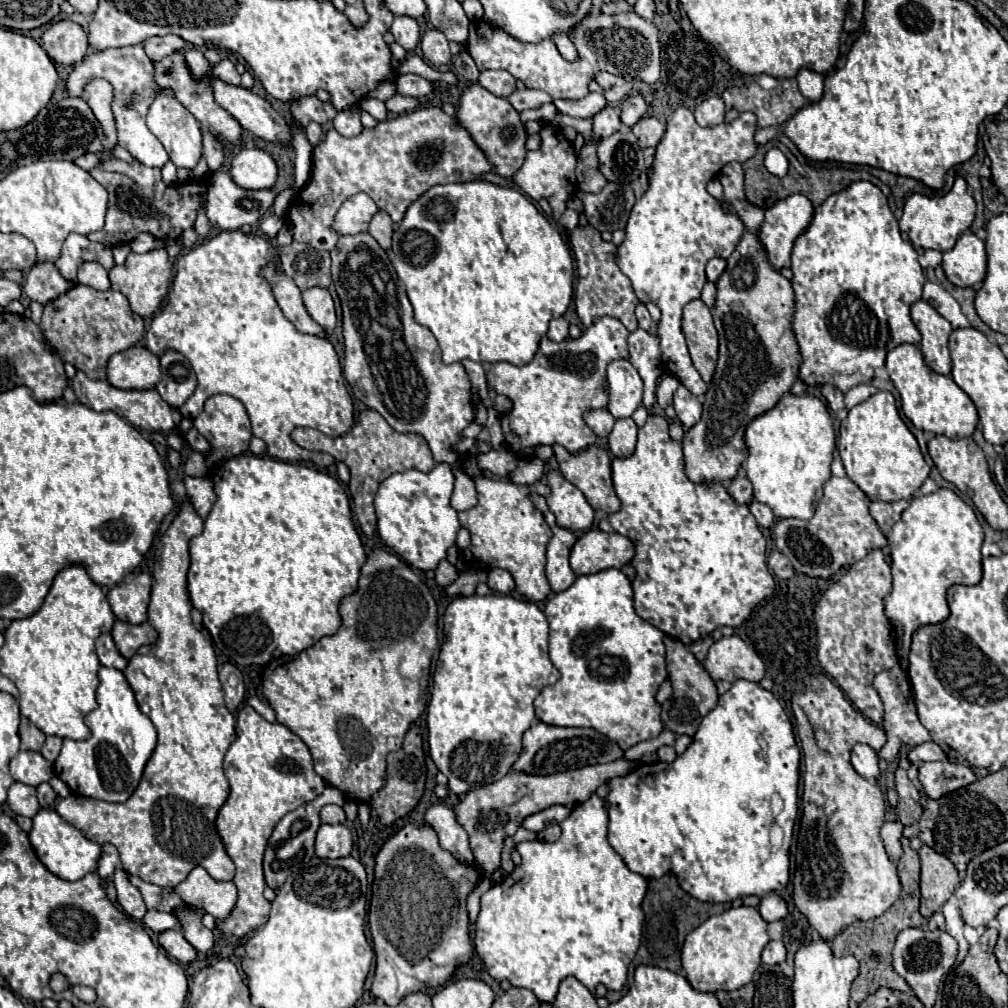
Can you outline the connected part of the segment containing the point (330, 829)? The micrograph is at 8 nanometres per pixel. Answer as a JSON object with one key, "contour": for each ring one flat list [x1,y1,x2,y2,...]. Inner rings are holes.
{"contour":[[322,824,316,834,318,858,342,858,352,852,352,834,344,824]]}

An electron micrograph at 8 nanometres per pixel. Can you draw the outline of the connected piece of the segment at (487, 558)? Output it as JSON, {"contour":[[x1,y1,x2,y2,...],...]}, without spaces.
{"contour":[[484,474,474,478,478,490,478,504,458,514,460,524,470,530,472,542,468,550,484,568,504,568,516,582,516,592,530,602,542,602,550,594,548,580,544,576,546,546,552,538,552,530,544,516,534,508,528,498,530,490,546,496,546,484,536,482,532,486,512,484,506,478,488,478]]}

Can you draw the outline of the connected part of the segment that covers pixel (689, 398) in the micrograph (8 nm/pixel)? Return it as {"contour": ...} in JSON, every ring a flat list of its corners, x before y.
{"contour":[[678,386,672,404,674,404,674,410,676,410,680,422,684,424,684,430,692,428,700,420,702,404,700,404,700,400,696,396,692,396,692,392,688,392,688,388]]}

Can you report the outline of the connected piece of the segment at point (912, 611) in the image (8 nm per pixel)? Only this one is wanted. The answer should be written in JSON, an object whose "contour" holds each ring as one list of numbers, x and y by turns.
{"contour":[[940,488,934,494,914,498,888,534,892,592,884,598,884,614,890,618,896,654,904,672,908,672,908,648,916,628,938,624,948,618,946,590,954,584,980,582,982,540,984,532,974,510,950,488]]}

